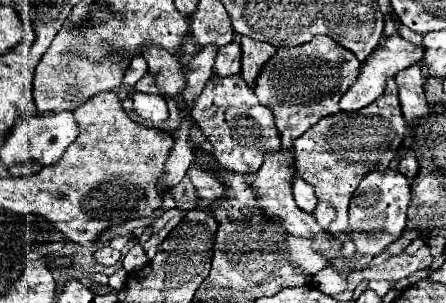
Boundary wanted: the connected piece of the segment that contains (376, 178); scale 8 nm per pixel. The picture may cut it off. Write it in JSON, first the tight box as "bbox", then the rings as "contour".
{"bbox":[350,170,410,256],"contour":[[[374,170],[362,178],[350,200],[350,234],[356,250],[366,256],[382,254],[392,242],[396,242],[406,228],[406,210],[410,204],[410,180],[398,170]]]}

